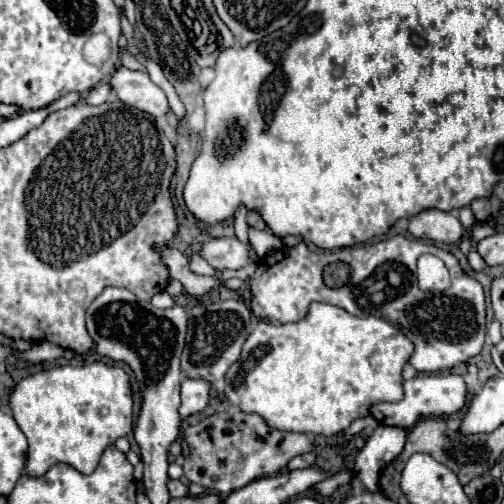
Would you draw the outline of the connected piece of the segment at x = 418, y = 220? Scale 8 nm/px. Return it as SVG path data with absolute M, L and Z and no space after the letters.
M424 210L410 218L408 232L422 240L434 240L444 244L460 242L464 228L456 216L442 210Z

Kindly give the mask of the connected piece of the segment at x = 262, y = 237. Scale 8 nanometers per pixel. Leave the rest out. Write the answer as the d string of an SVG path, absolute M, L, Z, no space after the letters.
M248 228L250 234L250 242L258 254L258 258L268 258L270 254L274 254L276 250L282 248L282 240L278 236L274 236L270 230L256 230L256 228Z

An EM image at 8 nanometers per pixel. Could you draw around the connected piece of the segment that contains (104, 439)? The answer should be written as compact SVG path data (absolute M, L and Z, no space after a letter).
M92 362L86 366L56 366L20 380L12 390L10 406L16 424L28 438L26 472L30 476L42 476L50 466L64 462L82 474L92 474L106 446L114 444L120 436L126 436L132 430L132 404L134 402L128 374L124 368L104 362Z

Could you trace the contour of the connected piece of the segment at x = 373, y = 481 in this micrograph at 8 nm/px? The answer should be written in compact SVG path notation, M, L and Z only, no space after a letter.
M378 426L374 434L368 438L366 446L360 450L354 472L366 486L366 490L376 492L378 490L378 478L380 470L390 464L404 448L406 432L396 426Z

